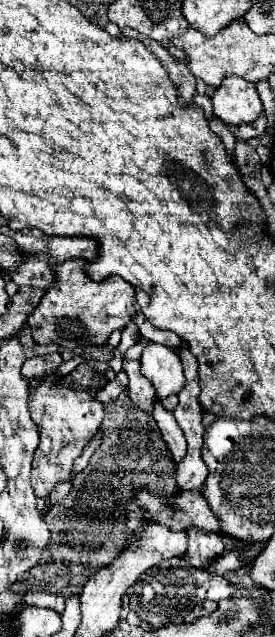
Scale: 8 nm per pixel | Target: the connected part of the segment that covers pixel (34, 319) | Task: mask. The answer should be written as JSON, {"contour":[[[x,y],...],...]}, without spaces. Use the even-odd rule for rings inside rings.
{"contour":[[[67,260],[55,266],[55,286],[47,288],[37,308],[27,316],[27,324],[33,328],[33,340],[37,344],[57,344],[67,350],[105,344],[113,330],[131,322],[135,314],[135,288],[117,276],[105,282],[93,282],[83,272],[83,264],[85,260]]]}

